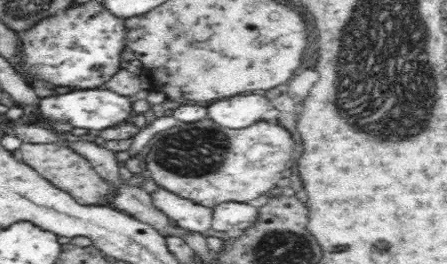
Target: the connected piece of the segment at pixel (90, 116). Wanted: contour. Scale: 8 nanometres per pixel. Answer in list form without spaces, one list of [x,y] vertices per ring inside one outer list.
[[[75,90],[59,92],[57,95],[39,97],[38,112],[43,118],[67,122],[75,128],[86,130],[105,130],[115,127],[131,114],[131,99],[127,95],[120,95],[111,90]]]

